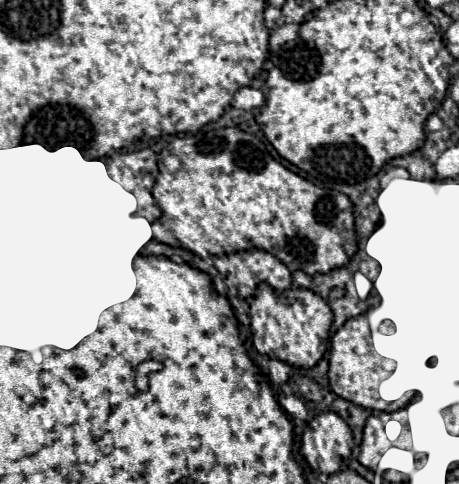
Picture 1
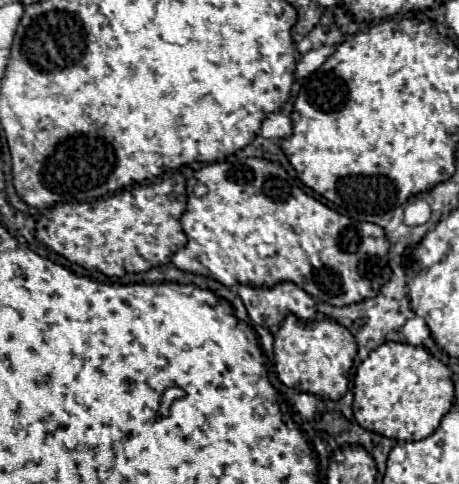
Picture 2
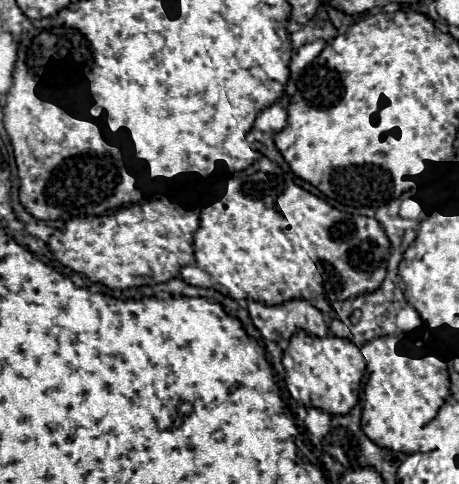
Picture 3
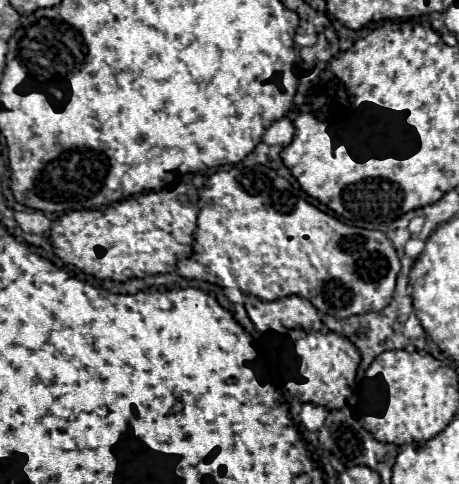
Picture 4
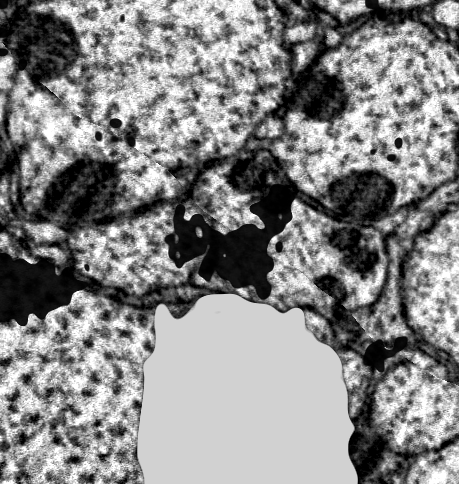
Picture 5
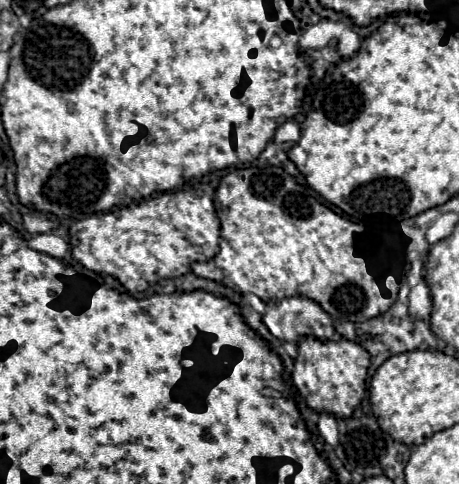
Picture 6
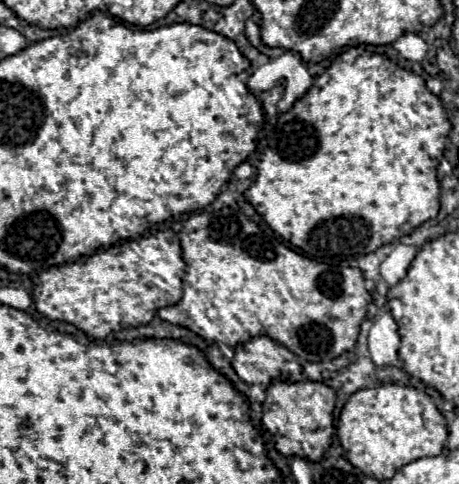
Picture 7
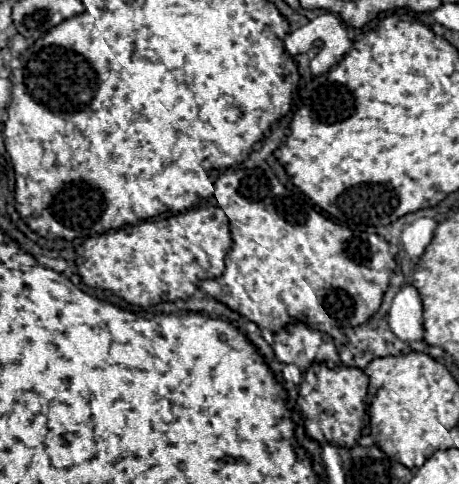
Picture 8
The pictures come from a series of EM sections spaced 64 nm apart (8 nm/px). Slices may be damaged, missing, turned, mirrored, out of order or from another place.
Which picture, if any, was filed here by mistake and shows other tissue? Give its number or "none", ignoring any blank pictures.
none

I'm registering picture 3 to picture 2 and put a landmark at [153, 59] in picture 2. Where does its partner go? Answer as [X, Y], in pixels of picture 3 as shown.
[160, 70]

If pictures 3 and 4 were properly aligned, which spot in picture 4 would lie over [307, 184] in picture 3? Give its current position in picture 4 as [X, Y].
[314, 195]

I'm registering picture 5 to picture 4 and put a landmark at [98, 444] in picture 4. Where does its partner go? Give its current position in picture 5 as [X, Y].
[109, 452]

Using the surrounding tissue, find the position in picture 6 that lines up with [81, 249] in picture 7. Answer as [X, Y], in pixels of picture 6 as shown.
[123, 202]

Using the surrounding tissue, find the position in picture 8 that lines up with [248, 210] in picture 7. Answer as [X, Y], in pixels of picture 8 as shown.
[277, 167]

